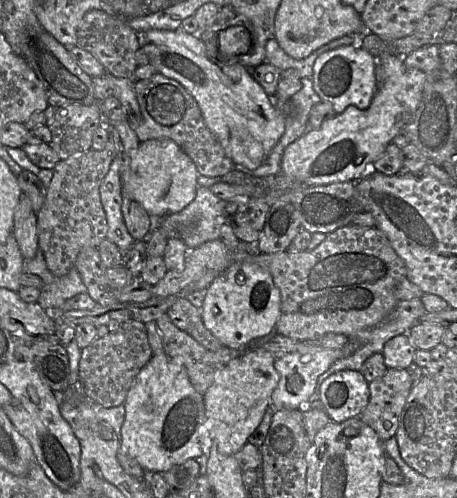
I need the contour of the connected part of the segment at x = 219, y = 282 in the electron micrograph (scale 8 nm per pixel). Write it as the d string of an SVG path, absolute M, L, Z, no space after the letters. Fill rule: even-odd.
M234 261L208 287L201 316L204 326L224 347L241 349L275 330L280 307L280 291L269 271L247 261Z

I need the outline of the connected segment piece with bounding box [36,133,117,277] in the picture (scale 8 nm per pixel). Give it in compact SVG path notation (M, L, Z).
M109 133L109 140L103 150L90 149L75 153L53 168L44 203L36 217L38 250L42 251L46 266L54 276L68 274L75 267L82 248L98 247L106 239L108 223L99 188L116 156L117 149Z

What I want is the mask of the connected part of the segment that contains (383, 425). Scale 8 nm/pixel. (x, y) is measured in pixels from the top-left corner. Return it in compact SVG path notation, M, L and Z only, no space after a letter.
M388 368L382 377L369 383L369 402L362 411L360 419L371 427L383 442L395 437L399 418L411 388L412 379L406 369Z

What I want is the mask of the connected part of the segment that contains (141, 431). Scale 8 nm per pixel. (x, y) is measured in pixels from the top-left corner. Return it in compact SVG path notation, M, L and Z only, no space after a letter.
M154 355L141 369L123 406L125 419L120 430L119 451L134 459L144 470L163 473L188 459L206 454L207 422L203 395L191 384L185 367L173 362L167 355Z

